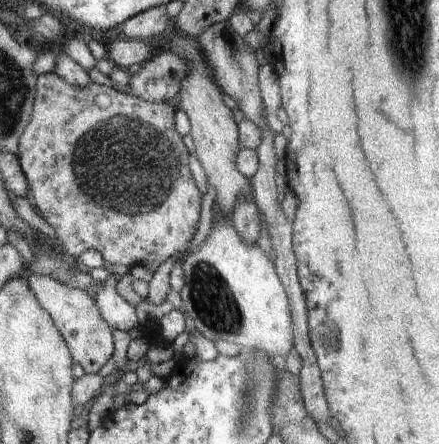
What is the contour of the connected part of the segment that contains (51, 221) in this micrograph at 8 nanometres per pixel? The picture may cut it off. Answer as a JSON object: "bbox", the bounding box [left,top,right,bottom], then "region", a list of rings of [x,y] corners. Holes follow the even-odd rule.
{"bbox":[16,72,201,269],"region":[[[48,72],[38,77],[35,91],[37,94],[33,103],[33,110],[29,122],[20,136],[16,154],[29,185],[34,209],[55,231],[56,239],[53,246],[56,251],[74,261],[83,251],[94,249],[102,255],[105,262],[122,263],[122,265],[128,265],[128,267],[137,263],[147,263],[156,269],[158,269],[158,265],[172,256],[182,260],[184,256],[188,255],[190,253],[188,250],[190,240],[198,227],[198,221],[200,221],[201,193],[188,168],[189,152],[182,142],[182,136],[176,131],[175,113],[177,110],[171,107],[168,102],[145,102],[142,98],[137,98],[130,93],[117,91],[113,87],[101,86],[93,82],[85,86],[70,85],[54,72]],[[124,183],[136,185],[136,187],[128,185],[128,189],[134,189],[130,197],[138,197],[138,199],[124,199],[130,193],[126,189],[126,195],[124,195]]]}

